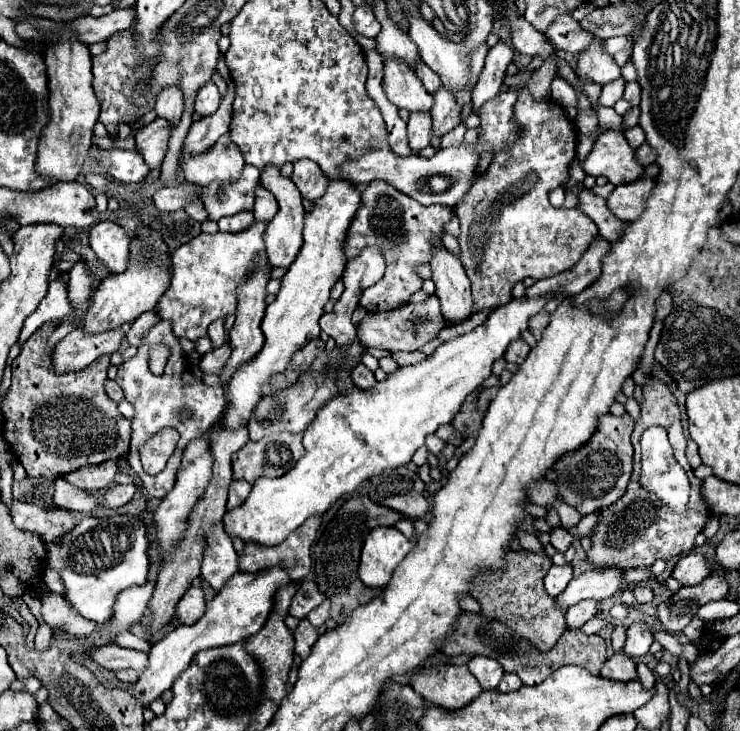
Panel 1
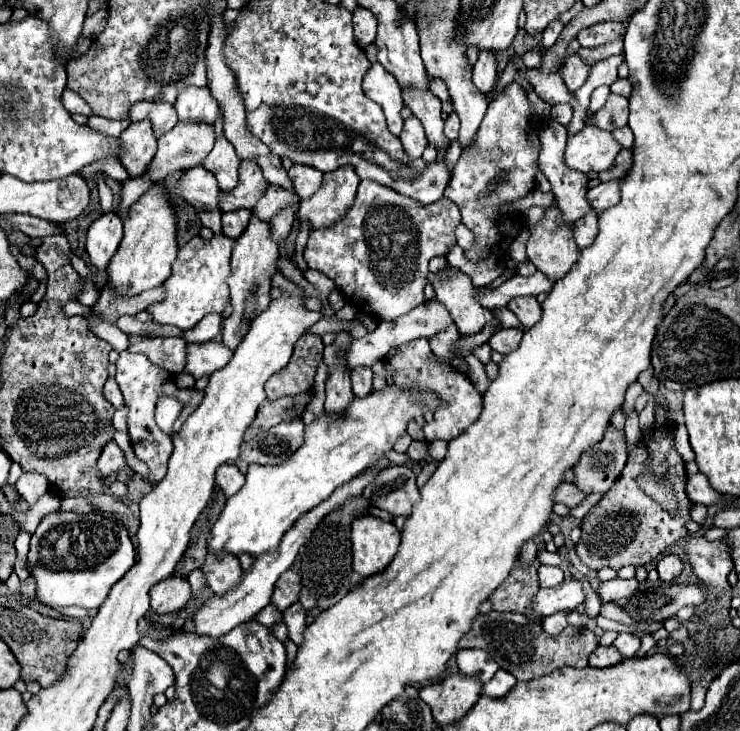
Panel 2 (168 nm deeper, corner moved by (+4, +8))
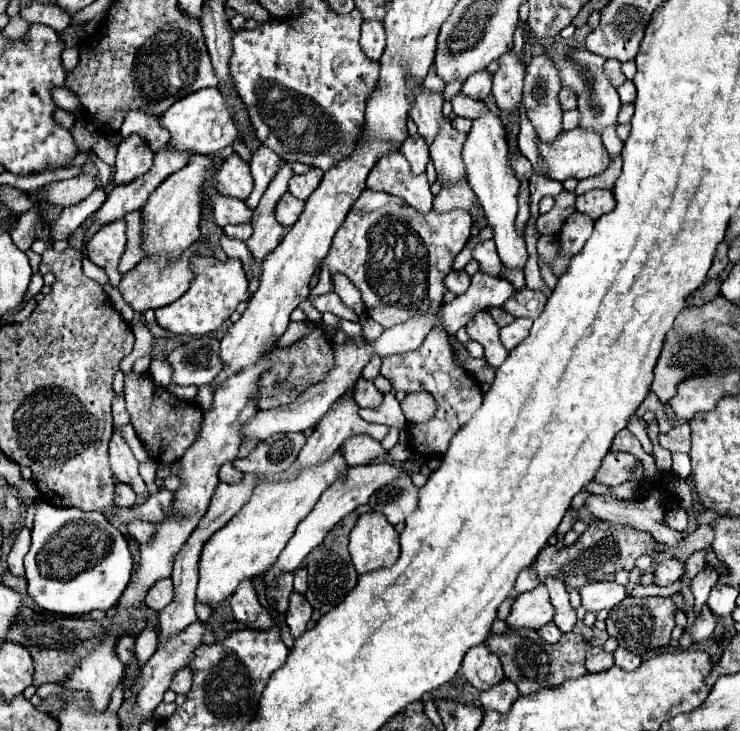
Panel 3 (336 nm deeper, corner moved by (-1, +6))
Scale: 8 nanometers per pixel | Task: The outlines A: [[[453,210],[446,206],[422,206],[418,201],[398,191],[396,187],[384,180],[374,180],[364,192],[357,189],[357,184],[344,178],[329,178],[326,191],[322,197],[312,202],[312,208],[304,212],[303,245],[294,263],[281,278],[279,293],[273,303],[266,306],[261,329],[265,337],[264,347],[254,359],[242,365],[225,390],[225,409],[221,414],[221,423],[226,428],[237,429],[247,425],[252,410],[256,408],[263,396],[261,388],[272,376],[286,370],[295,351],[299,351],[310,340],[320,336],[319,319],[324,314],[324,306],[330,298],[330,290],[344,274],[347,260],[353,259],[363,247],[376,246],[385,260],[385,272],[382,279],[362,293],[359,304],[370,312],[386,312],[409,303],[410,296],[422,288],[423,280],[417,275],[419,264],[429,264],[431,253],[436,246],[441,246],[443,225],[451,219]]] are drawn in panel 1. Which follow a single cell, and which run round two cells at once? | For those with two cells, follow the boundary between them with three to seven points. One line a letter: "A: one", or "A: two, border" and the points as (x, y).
A: two, border (361, 192), (360, 205), (355, 212), (352, 222), (346, 229), (343, 252), (347, 259)

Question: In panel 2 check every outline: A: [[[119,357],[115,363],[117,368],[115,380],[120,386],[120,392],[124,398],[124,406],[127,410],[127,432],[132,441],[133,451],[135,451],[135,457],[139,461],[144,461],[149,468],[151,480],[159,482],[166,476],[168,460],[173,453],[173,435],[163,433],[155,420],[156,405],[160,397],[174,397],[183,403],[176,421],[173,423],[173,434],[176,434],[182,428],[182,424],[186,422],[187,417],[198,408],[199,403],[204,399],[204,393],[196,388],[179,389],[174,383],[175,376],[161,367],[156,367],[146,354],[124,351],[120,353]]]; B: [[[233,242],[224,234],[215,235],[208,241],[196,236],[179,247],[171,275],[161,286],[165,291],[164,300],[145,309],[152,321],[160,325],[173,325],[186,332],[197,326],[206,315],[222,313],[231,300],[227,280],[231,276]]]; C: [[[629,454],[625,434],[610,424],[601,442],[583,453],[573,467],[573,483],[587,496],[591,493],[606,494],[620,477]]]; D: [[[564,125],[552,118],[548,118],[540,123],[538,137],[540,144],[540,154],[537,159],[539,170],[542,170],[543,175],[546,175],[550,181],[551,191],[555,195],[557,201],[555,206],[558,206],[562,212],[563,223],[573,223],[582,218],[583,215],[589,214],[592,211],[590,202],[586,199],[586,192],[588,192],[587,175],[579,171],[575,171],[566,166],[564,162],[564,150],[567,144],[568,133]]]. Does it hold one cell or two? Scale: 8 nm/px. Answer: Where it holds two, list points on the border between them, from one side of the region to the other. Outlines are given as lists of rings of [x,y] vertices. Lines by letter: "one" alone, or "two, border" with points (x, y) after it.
A: one
B: one
C: one
D: one

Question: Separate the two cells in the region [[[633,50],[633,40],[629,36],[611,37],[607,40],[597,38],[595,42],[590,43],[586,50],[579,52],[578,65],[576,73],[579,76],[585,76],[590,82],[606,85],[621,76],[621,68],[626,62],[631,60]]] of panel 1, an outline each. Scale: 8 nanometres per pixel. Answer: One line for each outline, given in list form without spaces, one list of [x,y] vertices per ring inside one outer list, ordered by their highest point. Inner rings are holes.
[[[629,36],[611,37],[605,40],[605,51],[621,68],[631,60],[633,40]]]
[[[597,38],[586,50],[579,52],[576,73],[590,82],[606,85],[621,76],[621,67],[605,51],[605,39]]]

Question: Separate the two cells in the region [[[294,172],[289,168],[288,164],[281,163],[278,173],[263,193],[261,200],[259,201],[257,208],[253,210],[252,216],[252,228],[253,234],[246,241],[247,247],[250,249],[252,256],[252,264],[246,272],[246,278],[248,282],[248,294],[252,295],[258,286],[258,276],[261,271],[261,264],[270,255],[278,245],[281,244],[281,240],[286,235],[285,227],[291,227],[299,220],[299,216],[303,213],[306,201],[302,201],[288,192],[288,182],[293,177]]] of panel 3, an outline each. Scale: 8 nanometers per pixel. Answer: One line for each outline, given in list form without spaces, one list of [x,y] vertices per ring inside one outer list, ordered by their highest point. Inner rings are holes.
[[[281,163],[278,173],[263,193],[257,208],[253,210],[253,234],[246,241],[252,256],[252,264],[246,272],[250,295],[257,289],[261,264],[267,255],[270,255],[281,244],[281,240],[286,235],[283,225],[280,225],[275,217],[275,206],[280,197],[288,192],[288,182],[293,175],[294,172],[288,164]]]
[[[290,192],[284,193],[275,206],[275,217],[283,227],[291,227],[299,220],[303,213],[306,201],[302,201]]]

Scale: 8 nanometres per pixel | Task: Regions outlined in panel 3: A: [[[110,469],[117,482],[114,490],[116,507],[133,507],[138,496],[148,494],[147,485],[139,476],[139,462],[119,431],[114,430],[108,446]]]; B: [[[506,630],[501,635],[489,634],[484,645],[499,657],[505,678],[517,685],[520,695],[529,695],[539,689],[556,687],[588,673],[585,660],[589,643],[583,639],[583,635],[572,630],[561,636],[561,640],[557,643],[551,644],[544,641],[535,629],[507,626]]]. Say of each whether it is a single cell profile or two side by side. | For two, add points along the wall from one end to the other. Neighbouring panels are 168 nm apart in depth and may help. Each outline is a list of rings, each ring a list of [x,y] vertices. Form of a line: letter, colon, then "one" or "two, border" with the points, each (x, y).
A: two, border (117, 481), (126, 482), (138, 495)
B: one

